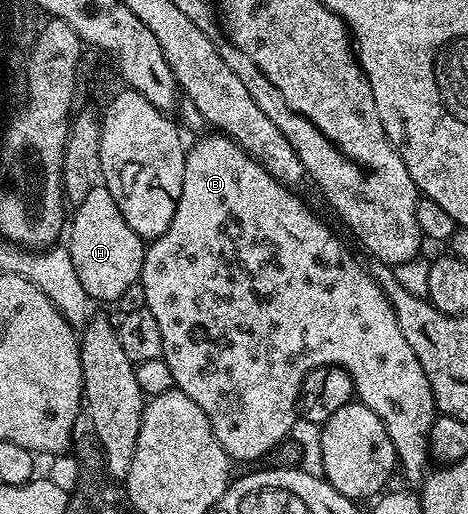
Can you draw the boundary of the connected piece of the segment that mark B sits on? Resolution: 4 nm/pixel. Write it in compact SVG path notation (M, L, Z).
M203 134L195 145L186 149L185 174L181 182L181 198L177 202L177 210L173 214L173 222L169 222L169 230L156 240L146 245L143 254L143 269L139 275L139 283L145 290L145 302L148 310L157 318L157 326L161 326L161 342L163 343L162 359L173 374L175 387L180 388L186 396L193 398L201 410L205 410L205 418L209 418L209 426L213 426L213 434L217 442L225 450L225 454L235 462L261 461L278 444L285 439L283 416L296 411L299 403L299 391L305 374L316 364L336 364L351 375L358 403L369 406L377 414L377 418L385 421L387 433L395 447L398 467L411 480L419 480L423 476L423 463L429 460L429 445L425 435L425 426L433 419L433 408L428 397L419 392L399 392L391 400L391 376L422 377L421 362L417 362L417 354L405 342L401 335L401 326L397 326L397 314L393 314L393 306L383 288L372 278L366 267L355 261L355 256L335 237L335 232L315 212L307 209L307 204L298 196L298 191L282 184L265 166L257 163L250 154L222 134Z

